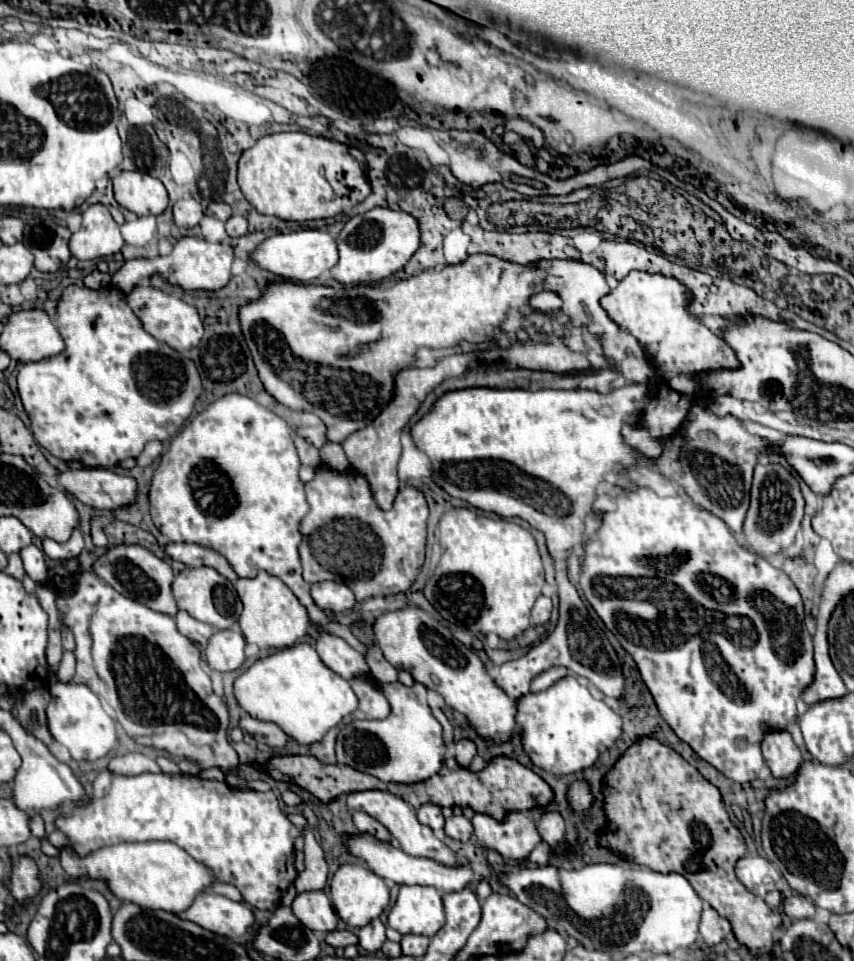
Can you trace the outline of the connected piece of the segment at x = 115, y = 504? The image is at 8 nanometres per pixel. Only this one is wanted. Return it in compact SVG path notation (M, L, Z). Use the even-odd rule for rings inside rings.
M107 468L63 470L57 482L79 502L97 510L115 510L135 498L137 484L133 478L119 476Z

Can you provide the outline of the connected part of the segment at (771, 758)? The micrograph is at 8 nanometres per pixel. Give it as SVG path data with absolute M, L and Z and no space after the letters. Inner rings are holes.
M769 730L761 742L761 750L773 776L777 778L795 774L803 760L799 746L793 742L787 730Z

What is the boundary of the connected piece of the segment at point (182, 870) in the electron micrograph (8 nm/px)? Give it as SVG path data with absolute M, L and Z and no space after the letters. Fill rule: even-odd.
M141 842L141 844L117 844L117 846L107 846L93 850L91 854L75 854L71 848L61 850L61 866L63 870L73 876L73 878L91 878L91 880L101 880L107 884L107 888L123 902L135 902L139 906L147 906L151 910L167 910L173 914L179 914L187 910L193 902L193 898L201 892L207 890L207 886L215 880L211 872L195 862L185 850L181 850L173 842Z

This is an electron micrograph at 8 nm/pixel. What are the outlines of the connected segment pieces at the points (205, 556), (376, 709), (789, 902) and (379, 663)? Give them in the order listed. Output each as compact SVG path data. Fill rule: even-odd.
M171 542L165 546L165 554L177 562L183 562L185 566L211 566L219 570L219 574L223 574L231 582L237 580L237 574L233 572L229 562L211 548L197 546L197 544L173 544Z
M353 678L351 688L355 690L355 696L359 698L357 710L351 714L351 718L357 720L383 720L387 714L391 714L389 702L379 690L379 686L373 680L367 678Z
M793 894L791 898L785 898L783 906L785 906L785 914L793 920L813 918L813 914L815 914L815 904L809 898L801 896L801 894Z
M375 644L367 646L365 660L367 660L367 666L369 666L369 670L377 682L383 684L383 682L395 682L397 680L397 670L383 658L381 650Z

